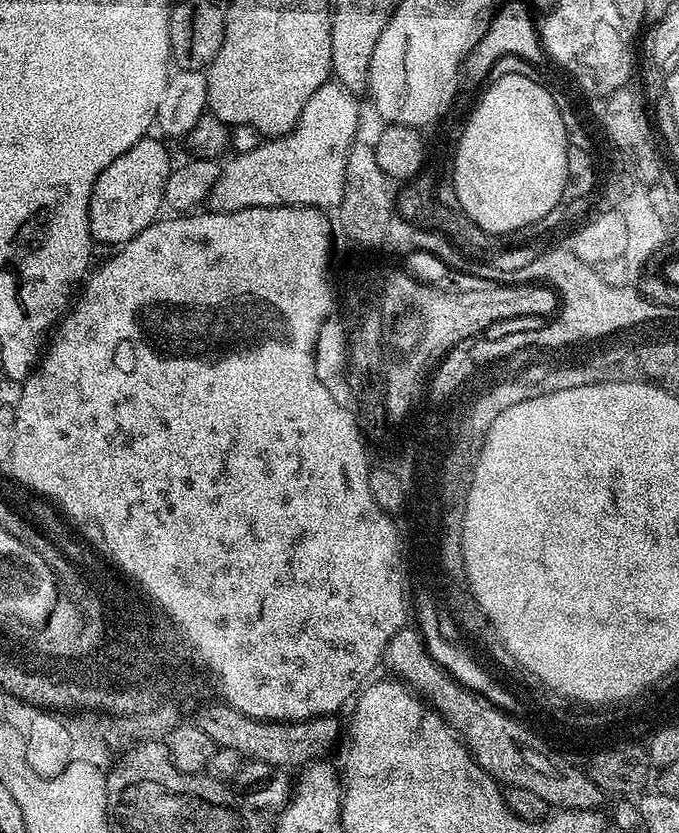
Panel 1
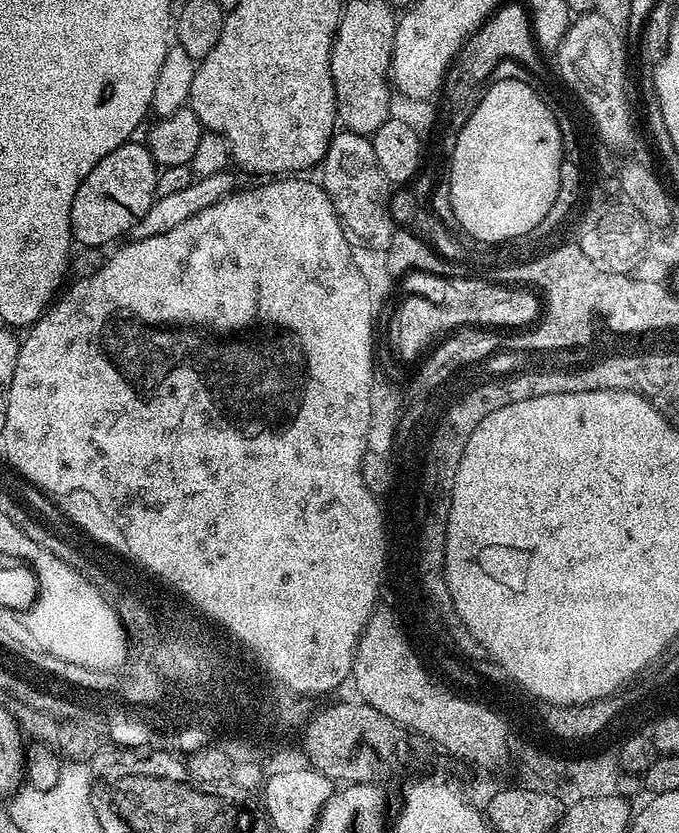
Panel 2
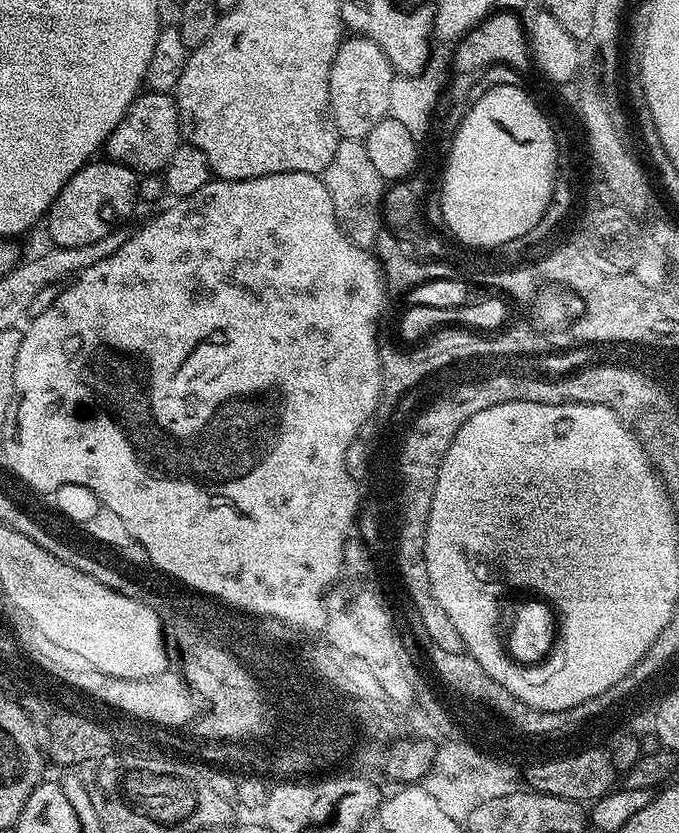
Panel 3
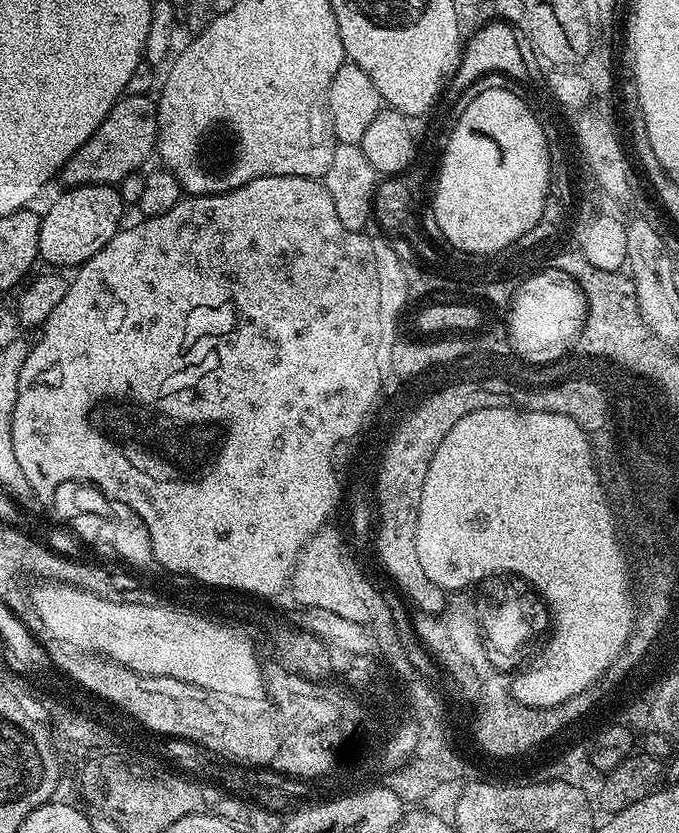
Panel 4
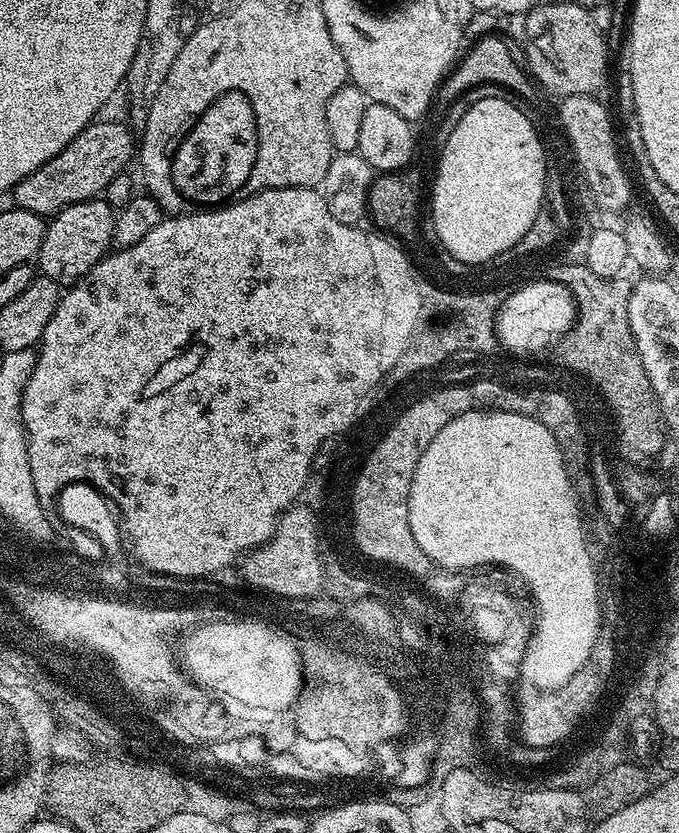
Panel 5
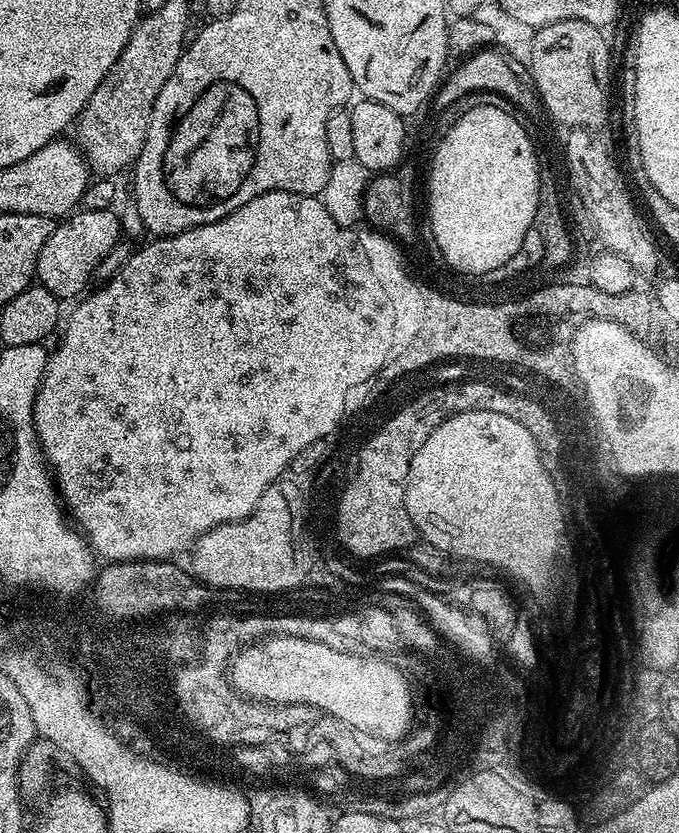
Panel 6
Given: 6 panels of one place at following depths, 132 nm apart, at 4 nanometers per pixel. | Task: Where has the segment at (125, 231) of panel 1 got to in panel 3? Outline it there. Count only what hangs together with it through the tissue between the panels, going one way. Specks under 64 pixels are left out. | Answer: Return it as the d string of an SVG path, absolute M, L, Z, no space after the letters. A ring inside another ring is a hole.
M96 158L82 166L62 186L58 198L54 198L48 209L46 225L51 243L57 248L81 248L90 246L115 228L125 223L124 219L138 204L138 173L134 168L127 168L116 160Z

